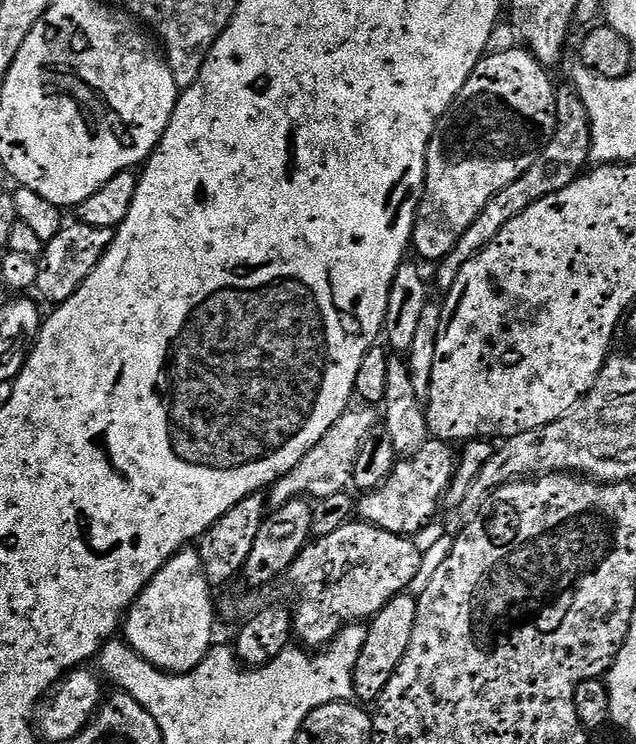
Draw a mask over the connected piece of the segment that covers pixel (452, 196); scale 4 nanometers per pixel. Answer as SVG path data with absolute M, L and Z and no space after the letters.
M520 46L485 55L474 66L470 78L454 98L447 114L436 123L436 129L428 143L424 193L420 195L410 245L411 251L416 251L421 256L421 261L445 260L450 250L454 250L458 238L462 238L462 234L470 230L474 218L482 214L485 206L503 188L510 186L510 182L522 178L522 174L526 174L526 170L534 166L556 129L557 85L552 84L548 72L549 69L538 63L531 52Z

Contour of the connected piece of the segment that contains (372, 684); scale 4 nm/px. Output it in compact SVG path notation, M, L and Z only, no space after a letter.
M408 594L396 596L377 616L372 617L367 625L362 654L358 654L358 662L352 671L352 694L361 705L372 706L379 701L382 690L386 690L386 682L390 682L398 662L402 662L402 654L406 654L406 646L410 646L415 621L416 600Z

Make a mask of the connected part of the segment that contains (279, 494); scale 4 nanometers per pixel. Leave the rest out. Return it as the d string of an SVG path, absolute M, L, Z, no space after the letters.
M349 410L340 416L338 422L334 422L334 426L329 432L305 454L302 462L298 462L298 466L294 466L294 470L290 470L285 476L281 476L275 484L271 485L266 500L272 508L280 508L286 502L304 497L319 502L345 491L352 484L354 462L358 458L362 442L367 436L372 435L378 424L377 413L376 416L372 413L375 411L360 411L364 412Z

